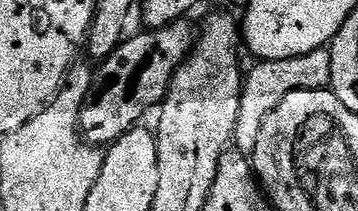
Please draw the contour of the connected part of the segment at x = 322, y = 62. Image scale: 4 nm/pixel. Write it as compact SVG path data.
M326 48L313 51L304 57L294 57L289 61L260 62L256 66L244 80L238 125L235 129L236 144L247 147L255 146L266 117L288 94L295 90L323 91L331 83L331 55Z

